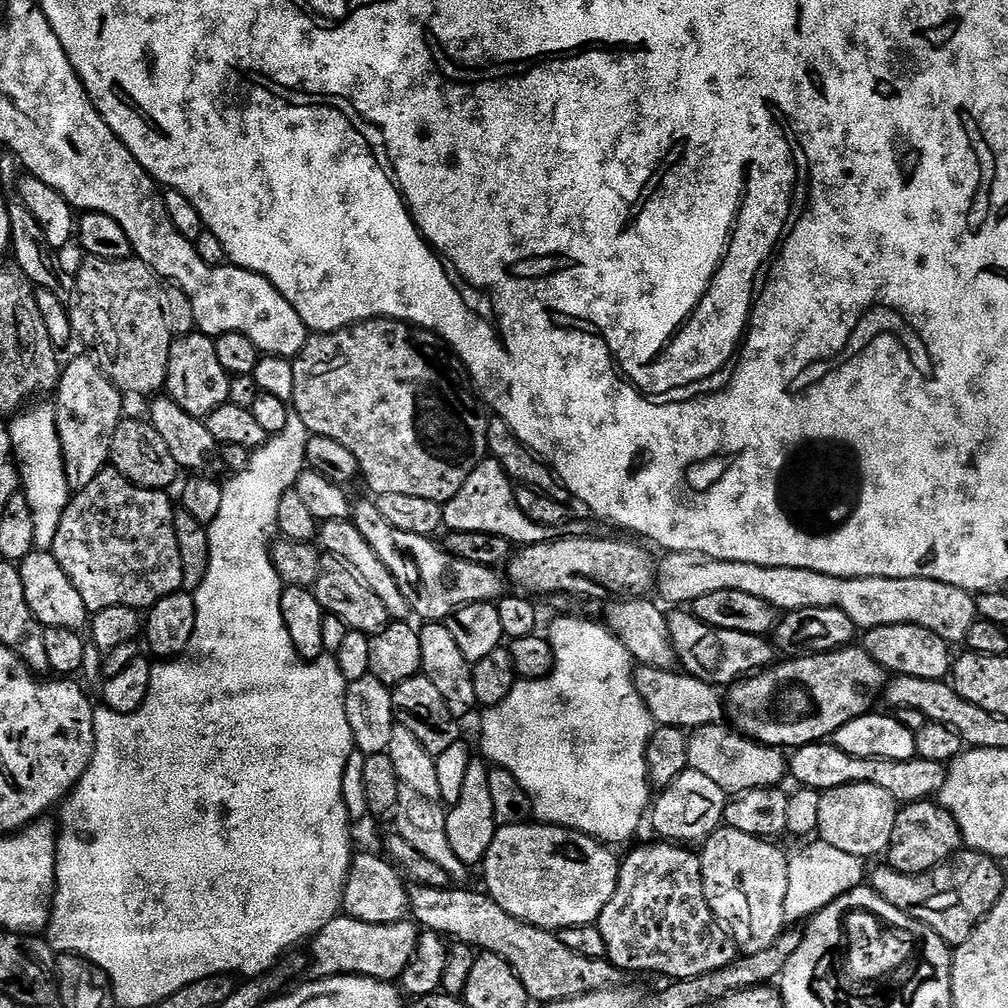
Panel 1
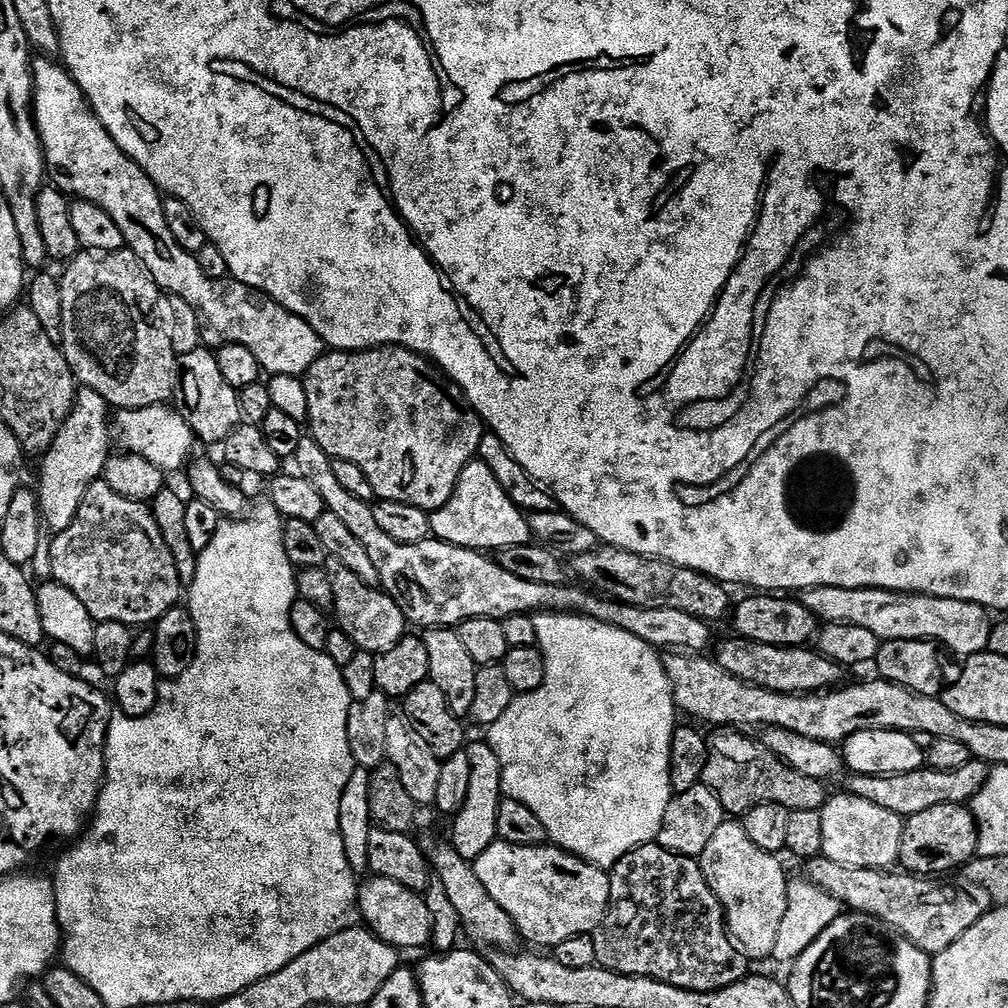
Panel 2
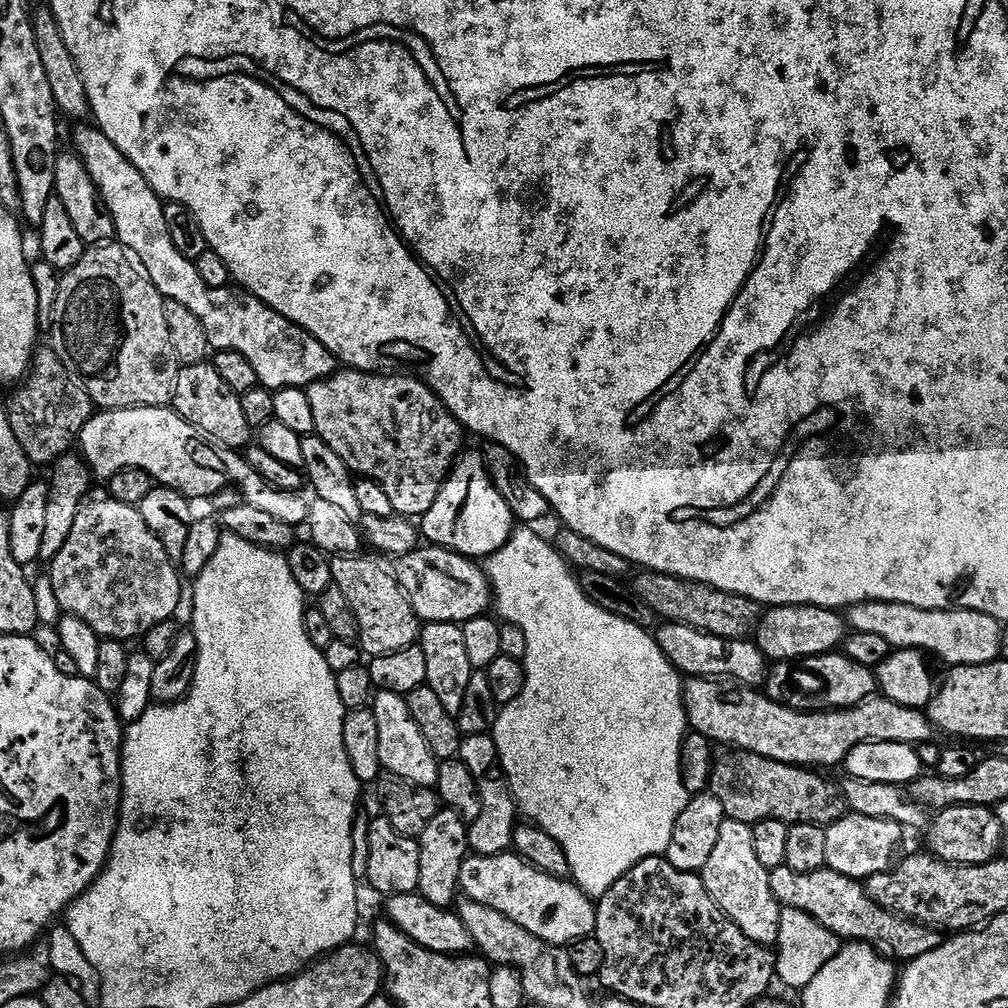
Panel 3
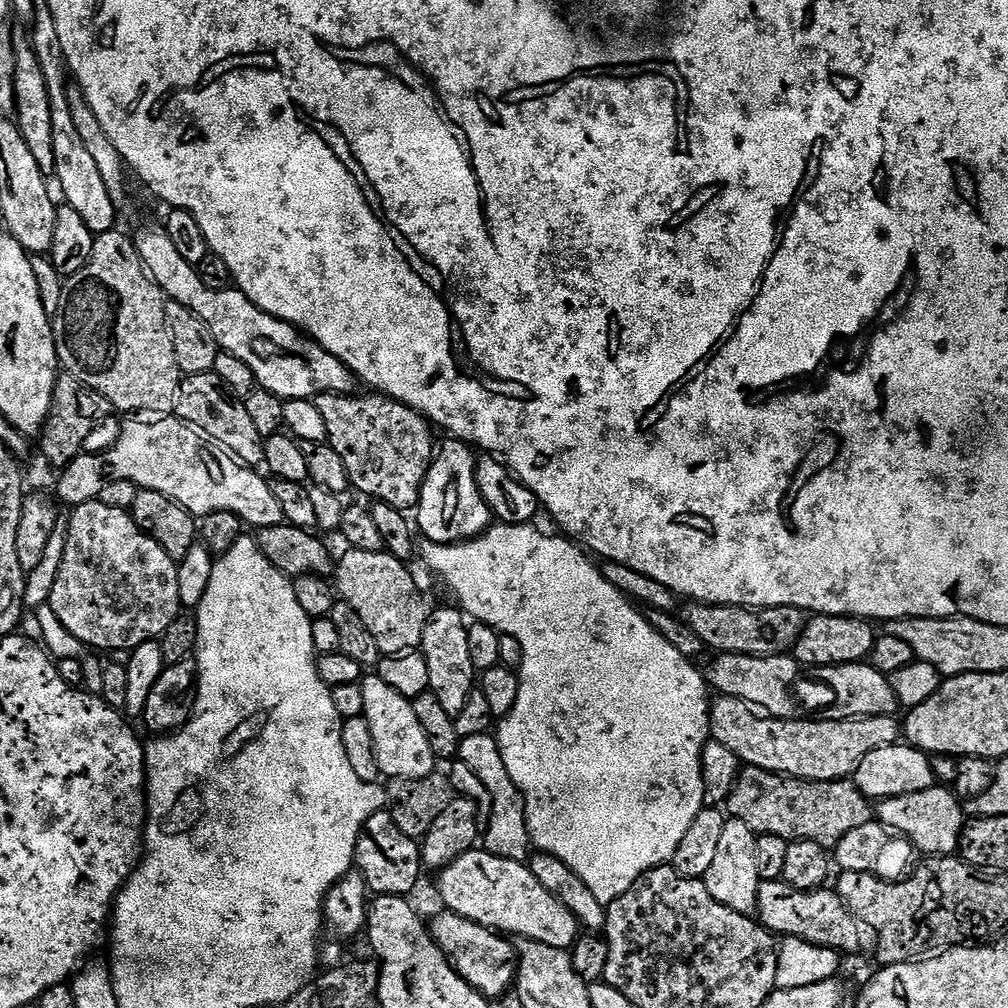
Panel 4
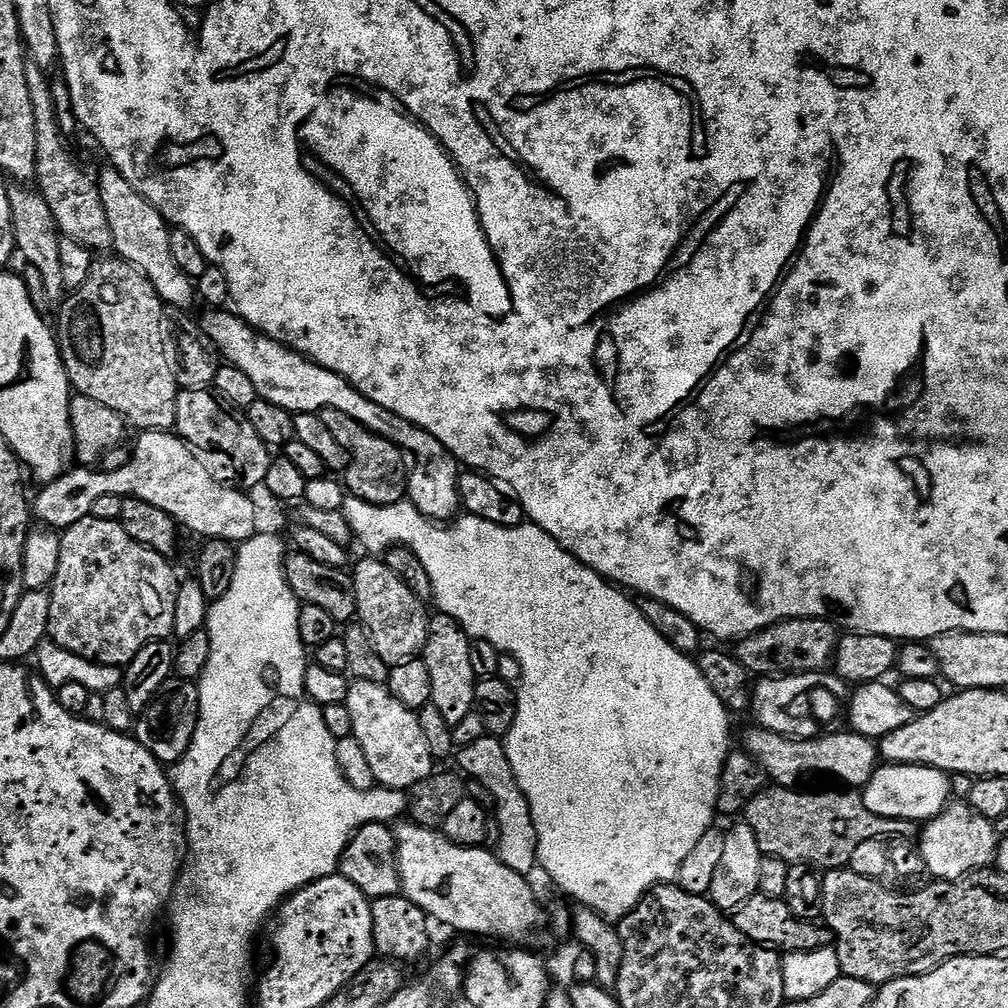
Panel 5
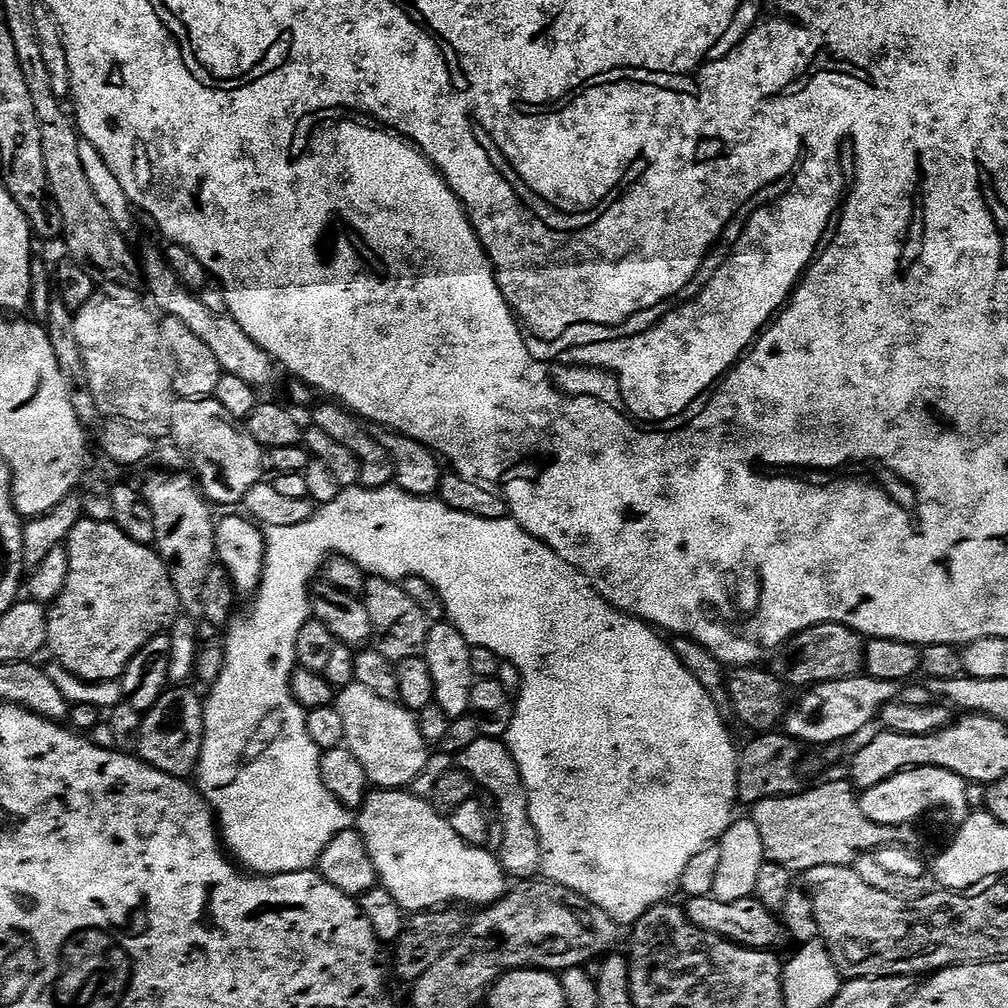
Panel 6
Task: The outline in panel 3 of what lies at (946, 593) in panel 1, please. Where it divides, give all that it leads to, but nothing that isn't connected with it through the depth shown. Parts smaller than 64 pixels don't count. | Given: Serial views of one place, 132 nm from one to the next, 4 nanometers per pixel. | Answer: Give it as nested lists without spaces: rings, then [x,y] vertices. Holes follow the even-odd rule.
[[[867,600],[853,604],[847,609],[846,619],[852,632],[875,634],[886,638],[890,646],[897,648],[917,648],[928,653],[937,661],[945,660],[948,666],[978,666],[1001,659],[1001,621],[990,618],[981,612],[965,608],[946,610],[922,610],[918,606],[906,606],[898,602],[878,602]]]

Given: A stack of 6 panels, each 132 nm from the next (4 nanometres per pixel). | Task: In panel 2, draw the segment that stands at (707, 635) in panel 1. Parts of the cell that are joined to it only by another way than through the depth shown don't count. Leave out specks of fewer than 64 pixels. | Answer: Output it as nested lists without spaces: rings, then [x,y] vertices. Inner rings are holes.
[[[743,638],[731,639],[722,641],[720,649],[718,644],[714,659],[722,666],[722,670],[734,674],[734,678],[742,682],[781,694],[820,694],[839,685],[836,683],[840,680],[840,672],[842,673],[841,665],[828,660],[819,650],[808,646],[783,648]]]

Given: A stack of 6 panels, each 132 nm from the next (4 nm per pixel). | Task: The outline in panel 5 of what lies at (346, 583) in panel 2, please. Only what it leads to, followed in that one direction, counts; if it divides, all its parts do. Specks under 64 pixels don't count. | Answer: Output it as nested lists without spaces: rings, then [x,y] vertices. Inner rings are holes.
[[[364,559],[368,560],[358,561],[356,569],[354,564],[350,575],[356,595],[356,615],[371,634],[374,650],[382,654],[382,662],[389,666],[419,657],[426,646],[430,619],[430,612],[424,609],[427,608],[425,601],[418,599],[414,590],[410,590],[410,586],[406,586],[383,559]]]

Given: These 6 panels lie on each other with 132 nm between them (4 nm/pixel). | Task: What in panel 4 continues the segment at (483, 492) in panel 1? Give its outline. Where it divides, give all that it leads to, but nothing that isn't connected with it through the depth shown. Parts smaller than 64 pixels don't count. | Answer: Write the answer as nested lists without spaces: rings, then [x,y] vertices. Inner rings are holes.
[[[448,438],[445,441],[441,448],[439,445],[438,451],[432,457],[432,464],[428,468],[424,485],[420,491],[420,503],[414,509],[417,520],[415,520],[415,523],[418,525],[419,535],[421,532],[425,541],[433,544],[459,544],[484,535],[493,523],[494,517],[478,490],[476,482],[477,457],[474,455],[473,449],[465,444],[463,440]]]

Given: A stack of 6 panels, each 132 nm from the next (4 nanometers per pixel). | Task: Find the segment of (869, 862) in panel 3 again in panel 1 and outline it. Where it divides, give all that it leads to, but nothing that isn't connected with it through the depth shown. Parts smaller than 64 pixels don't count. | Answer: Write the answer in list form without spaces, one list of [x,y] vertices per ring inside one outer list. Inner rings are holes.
[[[847,784],[832,788],[821,795],[818,806],[818,836],[821,841],[846,854],[861,858],[887,853],[894,834],[898,801],[882,786]]]

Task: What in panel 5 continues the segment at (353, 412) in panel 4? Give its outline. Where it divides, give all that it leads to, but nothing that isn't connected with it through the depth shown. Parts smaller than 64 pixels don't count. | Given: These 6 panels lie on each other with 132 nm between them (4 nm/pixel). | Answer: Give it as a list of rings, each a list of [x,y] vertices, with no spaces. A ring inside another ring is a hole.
[[[324,408],[319,412],[322,422],[330,429],[330,434],[338,438],[338,446],[342,446],[348,455],[348,467],[343,469],[342,480],[351,495],[371,504],[397,504],[405,499],[408,486],[406,471],[406,457],[399,448],[396,448],[386,438],[366,430],[354,418],[342,414],[342,410]]]

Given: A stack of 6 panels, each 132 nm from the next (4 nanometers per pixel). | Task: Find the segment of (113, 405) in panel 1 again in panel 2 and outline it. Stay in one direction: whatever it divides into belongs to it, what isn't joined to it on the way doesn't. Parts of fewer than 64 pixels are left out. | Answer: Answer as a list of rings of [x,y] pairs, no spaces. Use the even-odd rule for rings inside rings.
[[[80,386],[76,389],[74,406],[62,422],[62,430],[58,430],[58,438],[43,453],[40,464],[40,519],[49,533],[55,534],[66,530],[70,522],[78,514],[78,506],[82,506],[82,498],[86,498],[86,490],[94,481],[104,475],[104,467],[114,448],[114,428],[110,423],[110,406],[98,390]]]

